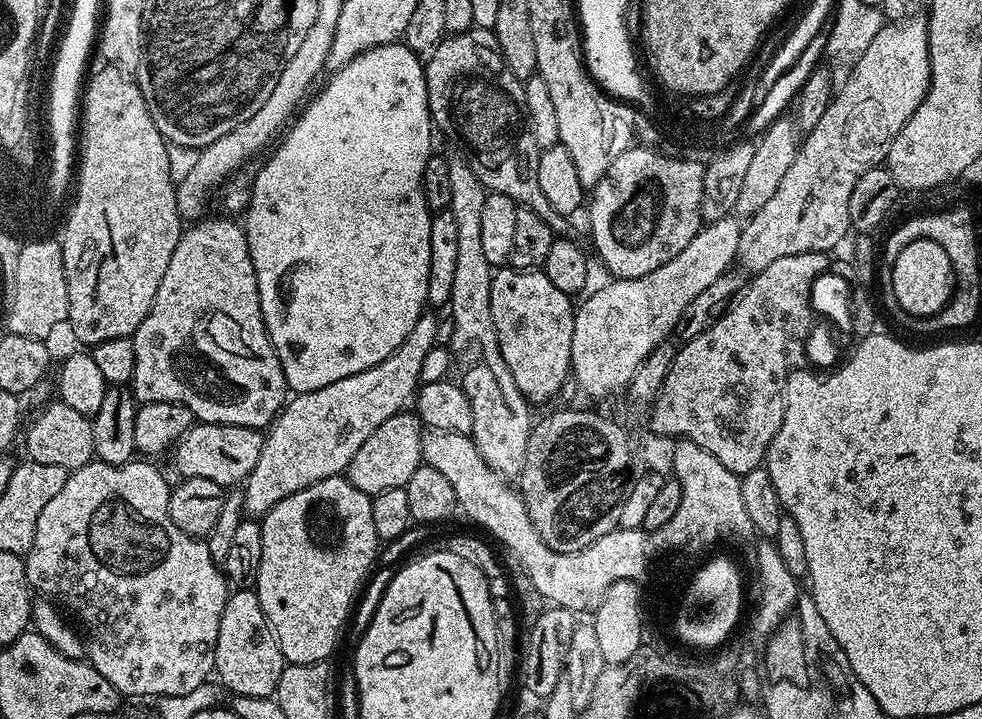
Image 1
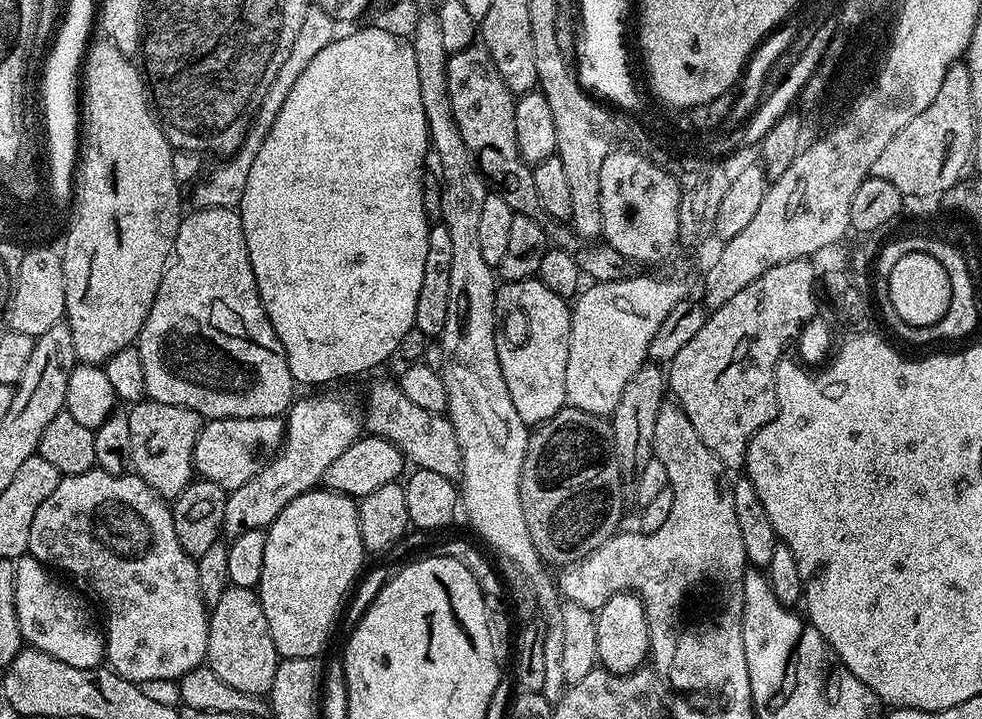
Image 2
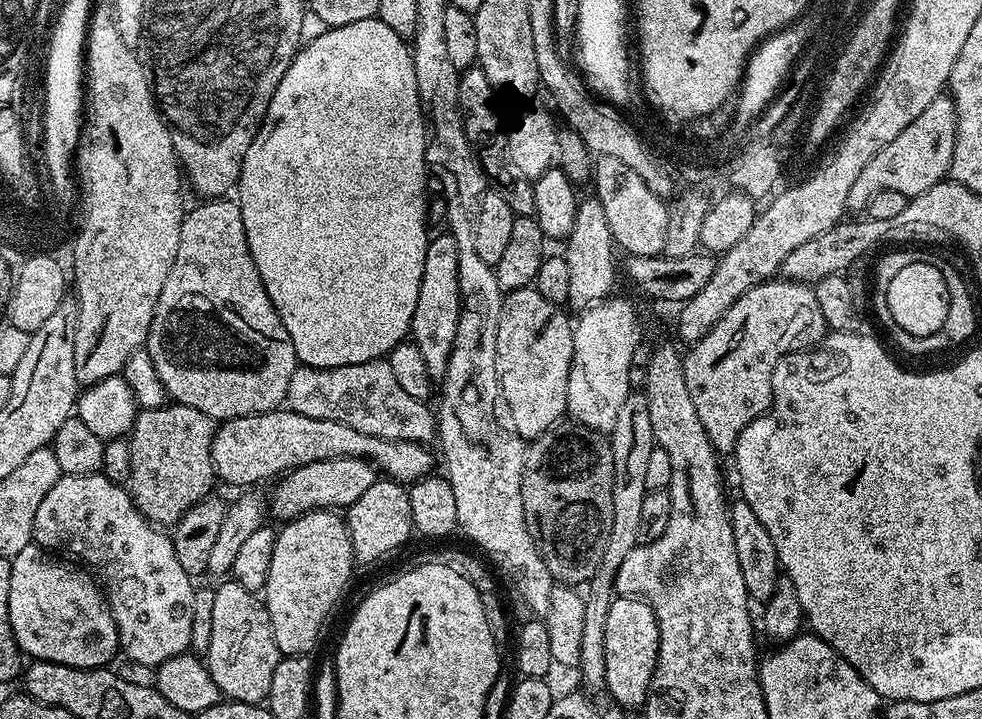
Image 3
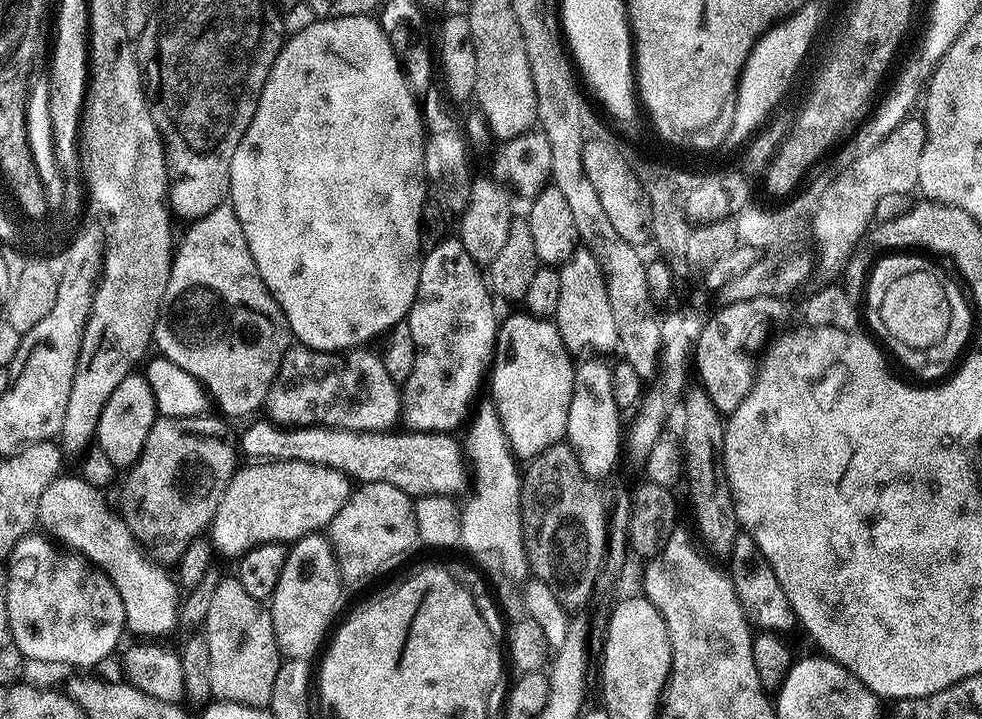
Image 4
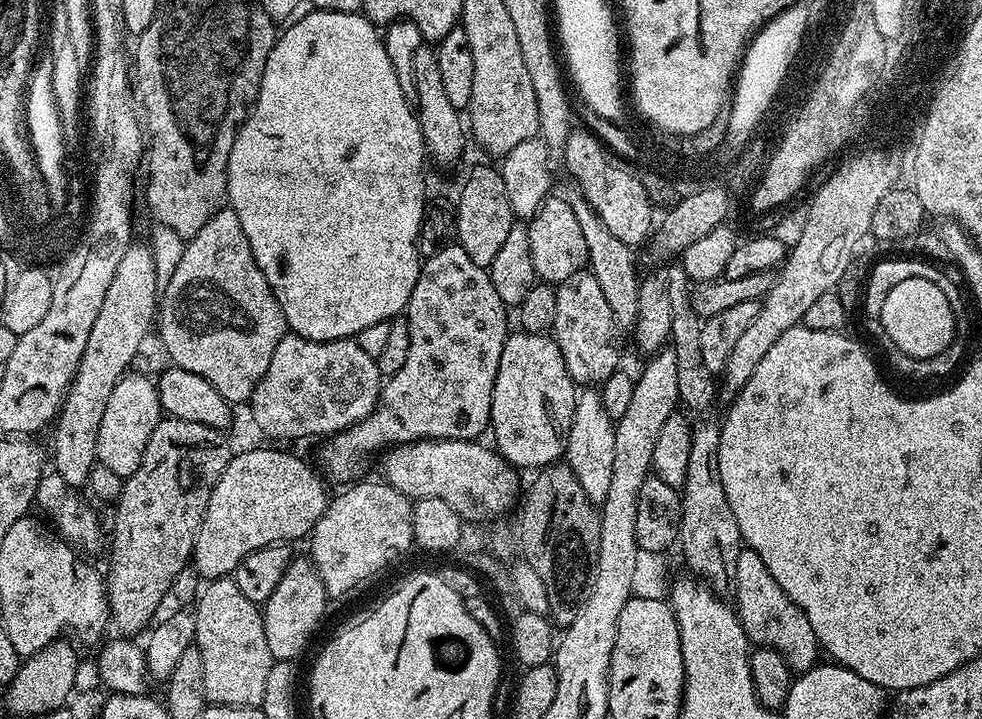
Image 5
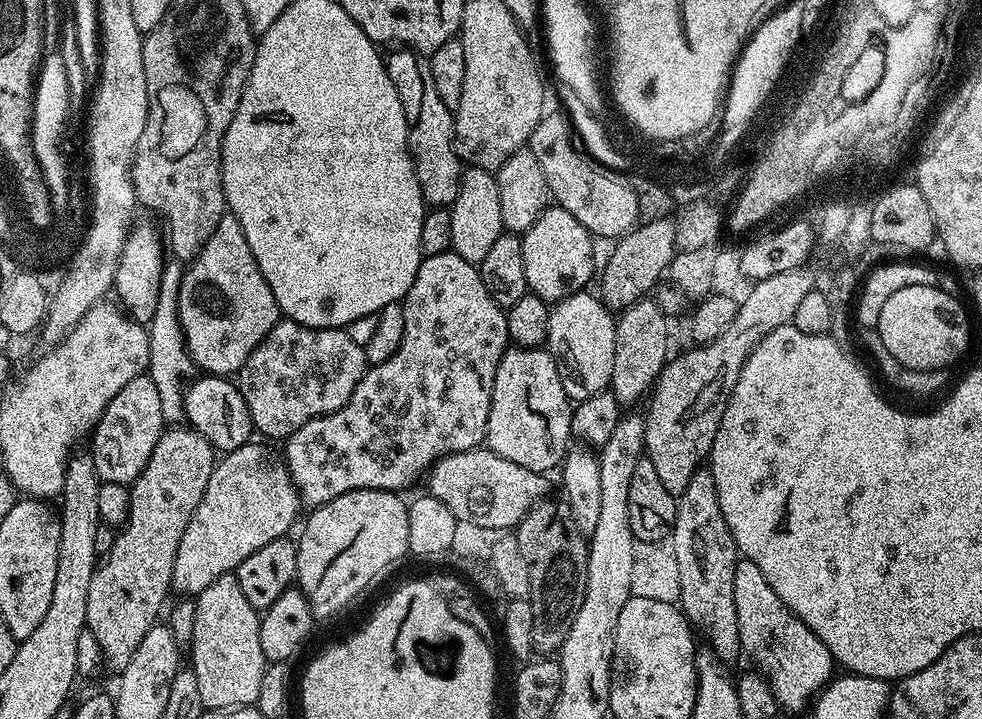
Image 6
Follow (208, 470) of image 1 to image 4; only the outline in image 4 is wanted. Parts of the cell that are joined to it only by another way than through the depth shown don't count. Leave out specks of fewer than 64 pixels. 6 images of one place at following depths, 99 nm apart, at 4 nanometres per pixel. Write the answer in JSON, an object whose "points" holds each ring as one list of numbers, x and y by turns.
{"points":[[261,418,261,420,253,419,248,429,240,436,240,446,238,444,239,451,245,452,248,455,247,459,252,462,267,462,269,460,297,460,298,462,310,462,311,464,317,464,318,466,326,466,327,468,337,468,338,471,344,473,345,476,351,478,353,481,360,484,369,484,370,482,386,482,390,486,398,486,398,490,402,490,410,497,429,496,432,493,436,493,439,496,455,497,456,492,465,491,466,488,466,457,461,441,457,439,455,435,446,432,414,432,411,430,385,430,382,432,359,432,358,430,350,430,349,428,328,428,324,424,311,424,309,428,298,428,295,426,281,426,274,421,267,418]]}

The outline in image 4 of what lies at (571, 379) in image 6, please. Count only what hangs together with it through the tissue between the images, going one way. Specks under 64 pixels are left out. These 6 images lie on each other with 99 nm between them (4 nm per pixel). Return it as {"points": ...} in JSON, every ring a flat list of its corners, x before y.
{"points":[[580,246,566,263,559,265,559,270,562,290,554,323,569,353,577,354,587,348,615,349,618,330,614,326,614,313,610,311,610,298,606,294,606,282,598,258,594,258,588,247]]}

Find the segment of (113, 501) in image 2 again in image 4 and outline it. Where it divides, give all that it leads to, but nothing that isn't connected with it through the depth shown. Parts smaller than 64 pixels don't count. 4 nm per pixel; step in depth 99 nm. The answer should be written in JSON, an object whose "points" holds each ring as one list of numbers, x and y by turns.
{"points":[[61,474,42,490,36,515,39,527,53,541,75,550,107,574,118,590,124,607,124,622,136,638,160,638,178,628,182,592,163,563,157,562,128,529,123,515,104,501,105,493,83,480,79,474]]}

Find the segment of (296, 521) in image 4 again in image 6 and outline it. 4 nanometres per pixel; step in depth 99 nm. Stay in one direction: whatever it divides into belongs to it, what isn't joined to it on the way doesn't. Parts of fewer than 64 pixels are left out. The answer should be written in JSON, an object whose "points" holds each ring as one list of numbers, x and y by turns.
{"points":[[257,442,243,444,238,450,223,453,216,461,216,469,206,482,206,494,202,494,202,502,194,510,190,522,186,526,186,534,182,534,182,542,178,542,178,554,174,558,173,589,188,598,199,596,214,578,235,573,236,567,254,550,262,550,266,542,274,542,279,536,291,533,292,523,302,509,299,492,288,473,288,465,279,455,276,456,268,448]]}

